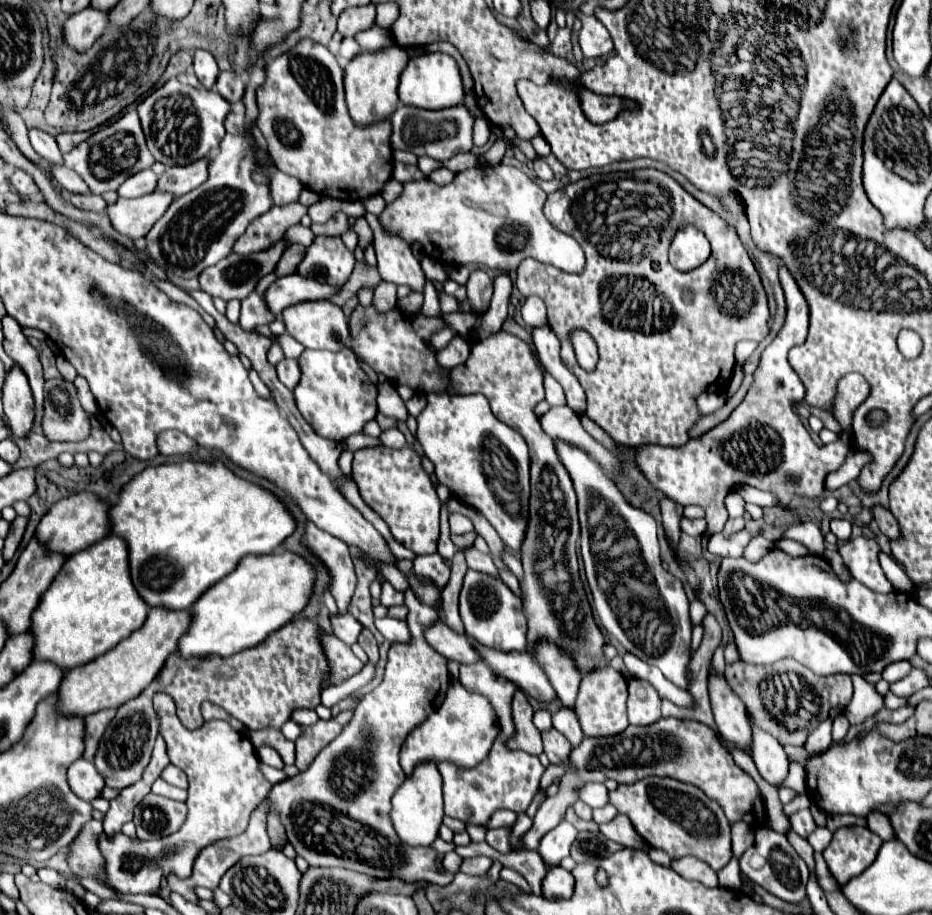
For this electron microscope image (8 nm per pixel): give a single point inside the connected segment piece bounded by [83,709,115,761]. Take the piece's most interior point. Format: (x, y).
(95, 724)

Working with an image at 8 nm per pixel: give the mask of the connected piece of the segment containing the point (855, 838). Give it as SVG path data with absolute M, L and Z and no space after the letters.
M841 827L833 833L829 847L823 851L829 871L833 877L845 885L851 877L867 869L881 847L881 837L877 837L867 827Z

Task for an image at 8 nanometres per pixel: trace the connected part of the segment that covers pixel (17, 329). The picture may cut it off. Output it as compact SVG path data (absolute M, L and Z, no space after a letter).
M5 315L3 317L3 333L5 333L5 353L25 371L33 397L35 397L35 429L41 427L41 419L43 419L43 367L39 361L39 353L37 349L27 341L27 337L23 335L23 327L15 321L15 317Z

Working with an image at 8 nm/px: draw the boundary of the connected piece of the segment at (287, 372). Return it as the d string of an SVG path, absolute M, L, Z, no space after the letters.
M283 359L279 365L277 365L277 377L279 381L287 387L287 389L293 389L293 385L297 385L299 381L299 369L297 369L297 361L295 359Z

